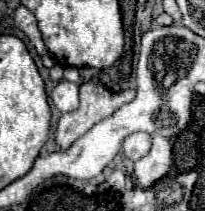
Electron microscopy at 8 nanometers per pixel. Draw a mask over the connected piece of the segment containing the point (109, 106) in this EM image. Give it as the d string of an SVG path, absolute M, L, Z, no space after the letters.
M86 80L80 86L80 106L74 112L62 114L56 128L56 144L68 150L80 136L84 136L92 126L112 116L120 106L132 102L134 90L110 92L98 80Z

